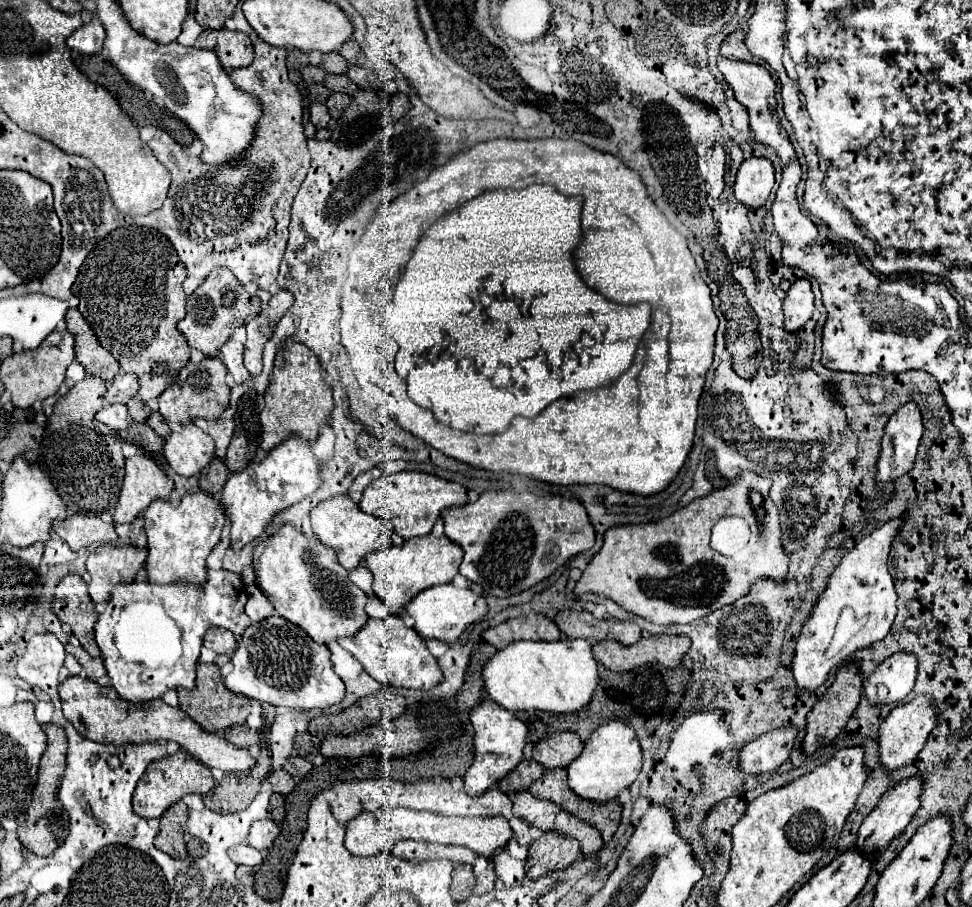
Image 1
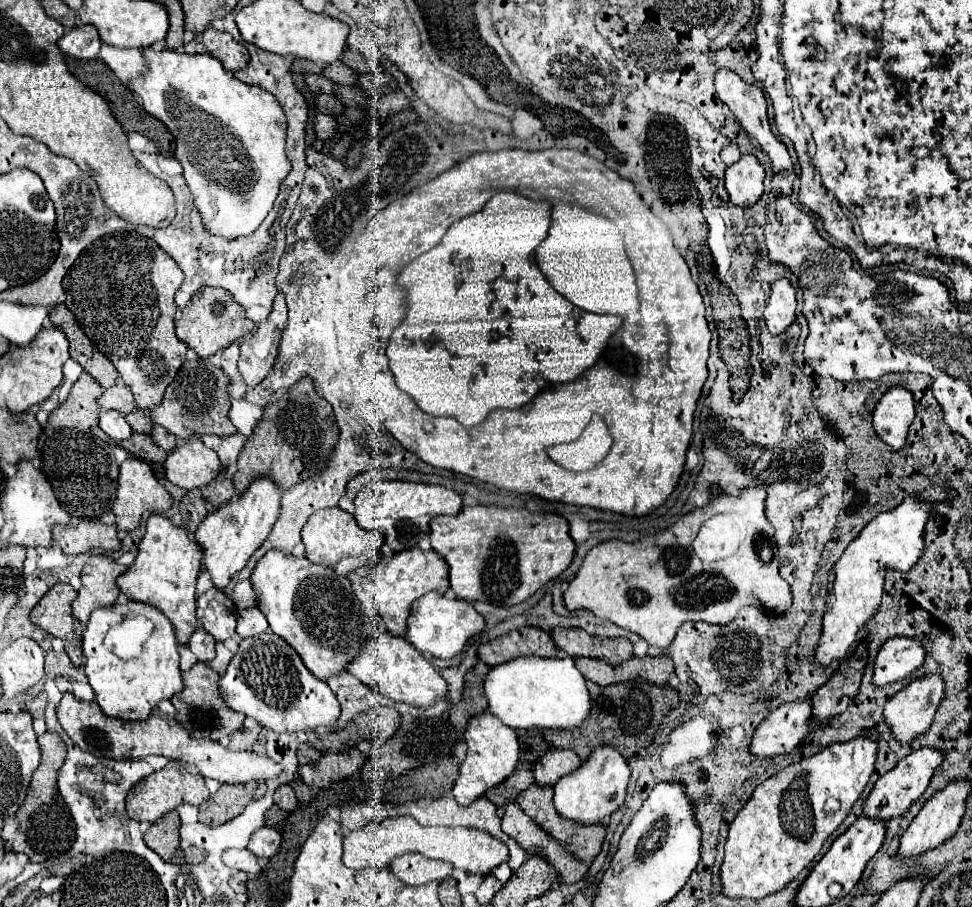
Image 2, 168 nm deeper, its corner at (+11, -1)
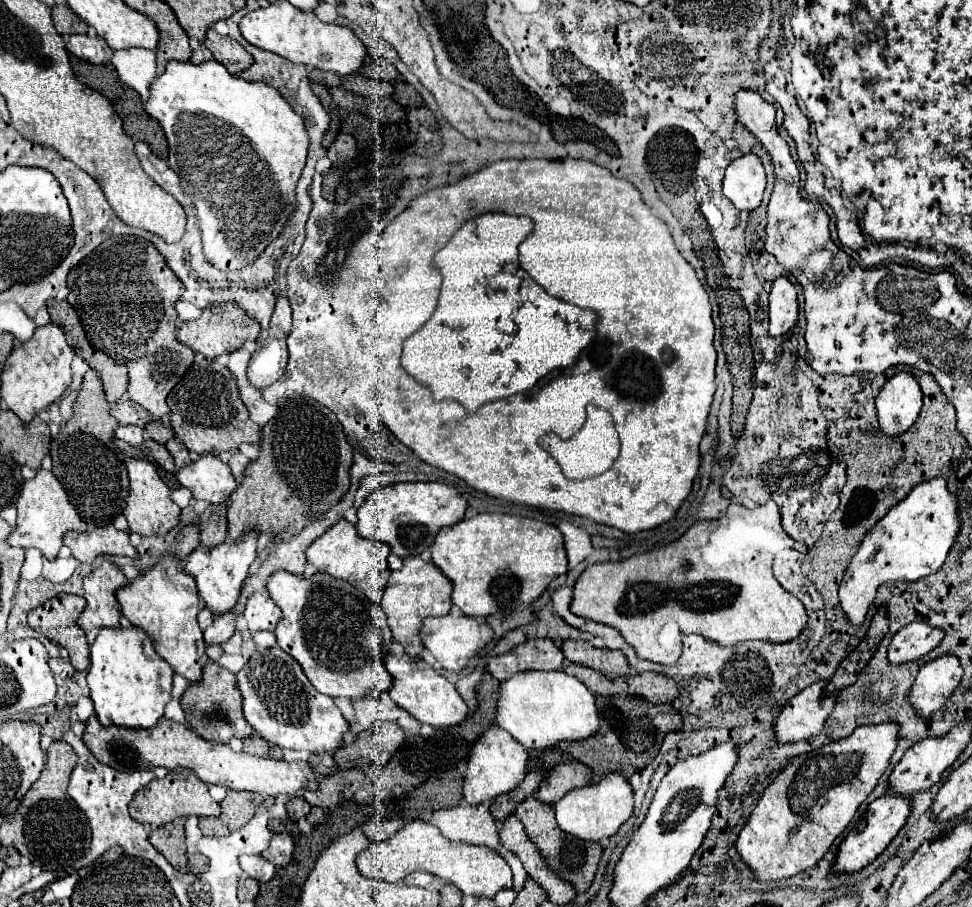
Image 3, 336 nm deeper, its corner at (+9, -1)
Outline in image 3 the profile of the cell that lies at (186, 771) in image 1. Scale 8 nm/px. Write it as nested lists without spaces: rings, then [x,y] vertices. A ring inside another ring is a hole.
[[[175,769],[167,773],[163,779],[153,779],[147,783],[139,793],[135,793],[133,801],[129,803],[129,813],[135,821],[139,823],[149,823],[149,825],[165,825],[171,823],[177,817],[215,817],[219,815],[219,807],[215,807],[213,797],[209,795],[209,789],[191,769]]]

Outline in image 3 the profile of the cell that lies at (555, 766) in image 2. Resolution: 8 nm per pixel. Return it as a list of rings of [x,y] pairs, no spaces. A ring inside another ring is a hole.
[[[581,761],[561,763],[561,765],[555,765],[547,773],[547,777],[543,779],[535,797],[539,801],[553,805],[553,801],[559,801],[567,791],[571,791],[575,787],[583,787],[589,781],[591,781],[591,769],[587,765],[583,765]]]

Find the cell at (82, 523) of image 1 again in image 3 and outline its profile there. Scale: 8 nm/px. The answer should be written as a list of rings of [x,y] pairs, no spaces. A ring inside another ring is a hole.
[[[111,523],[105,527],[97,527],[87,533],[67,531],[63,543],[71,549],[73,557],[81,563],[93,563],[97,555],[125,555],[137,559],[135,547],[129,543],[129,535],[125,531],[115,529]]]

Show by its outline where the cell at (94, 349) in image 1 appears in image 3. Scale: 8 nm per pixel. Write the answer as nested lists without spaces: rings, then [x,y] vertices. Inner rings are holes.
[[[91,343],[87,347],[75,347],[75,349],[77,349],[77,355],[81,355],[99,373],[109,403],[115,403],[119,397],[125,395],[127,383],[129,383],[125,365],[119,365],[105,353],[95,351],[95,347]]]

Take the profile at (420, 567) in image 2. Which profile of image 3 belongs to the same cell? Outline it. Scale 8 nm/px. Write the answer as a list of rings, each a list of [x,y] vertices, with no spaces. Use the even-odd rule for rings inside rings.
[[[419,555],[403,559],[403,567],[399,571],[391,571],[381,601],[381,609],[387,615],[393,639],[405,647],[405,653],[409,657],[421,657],[423,651],[423,643],[419,637],[421,621],[429,615],[447,615],[451,609],[451,591],[453,591],[451,579],[447,579],[433,561],[423,561]]]

